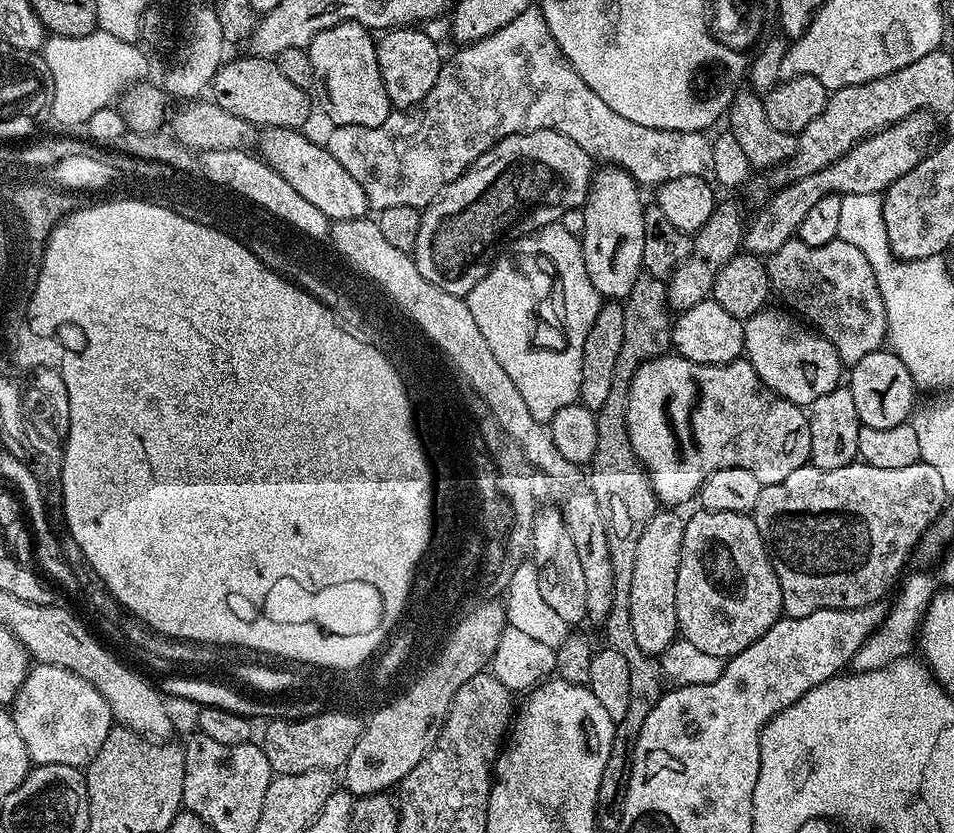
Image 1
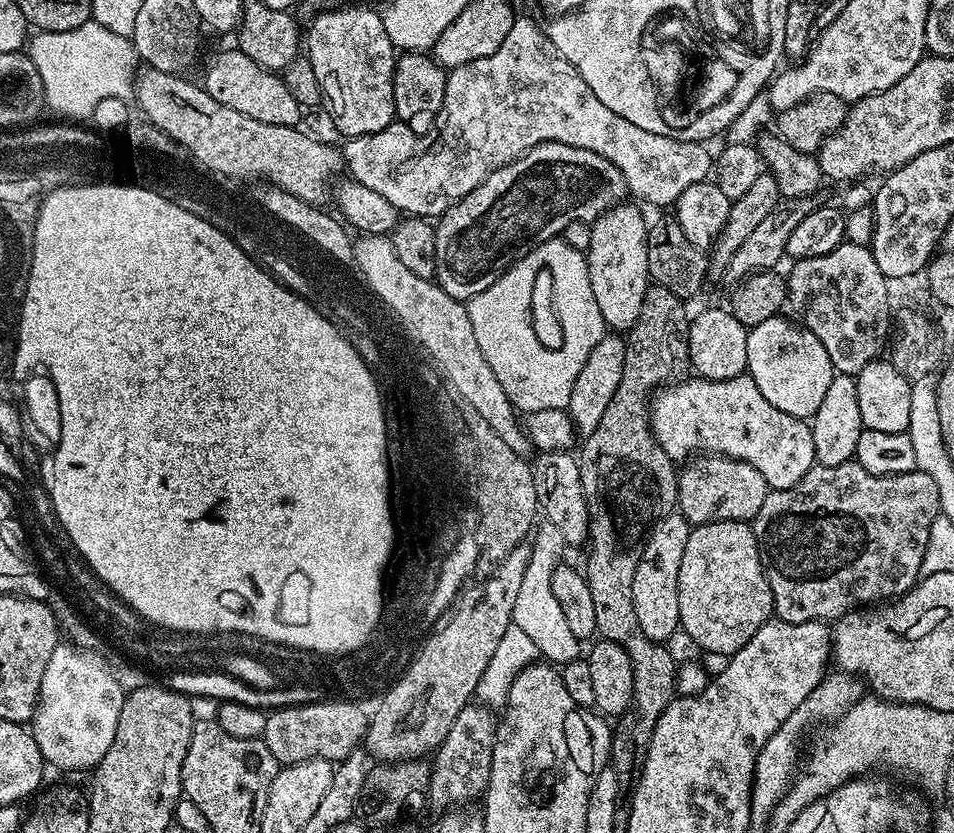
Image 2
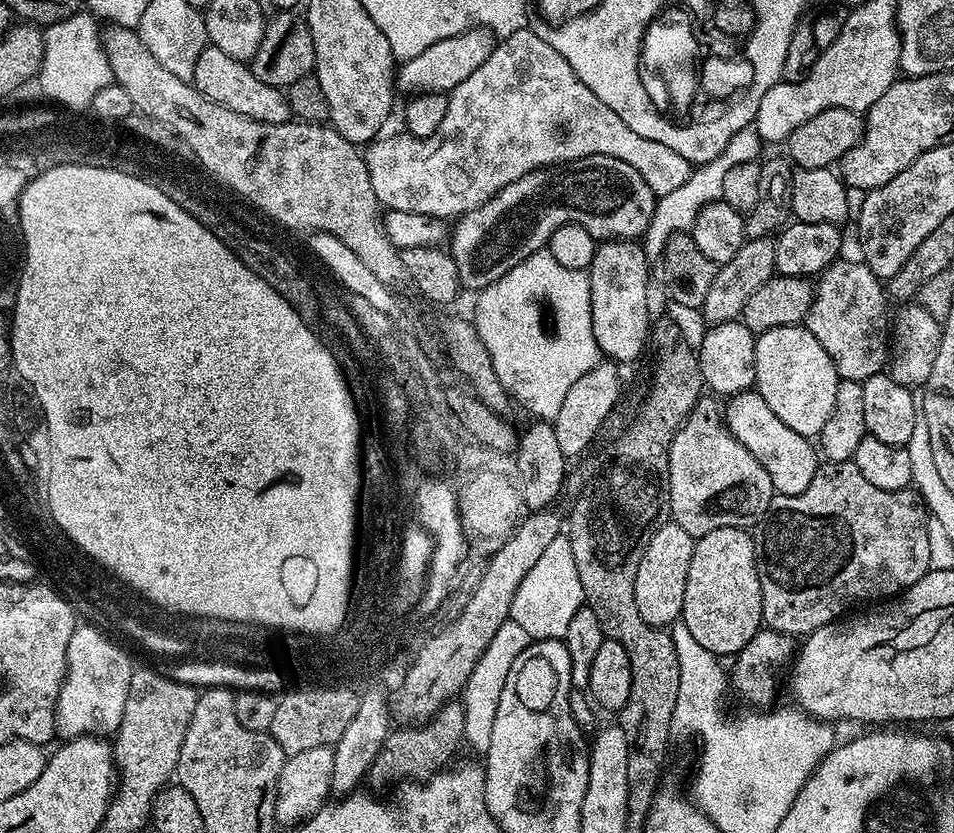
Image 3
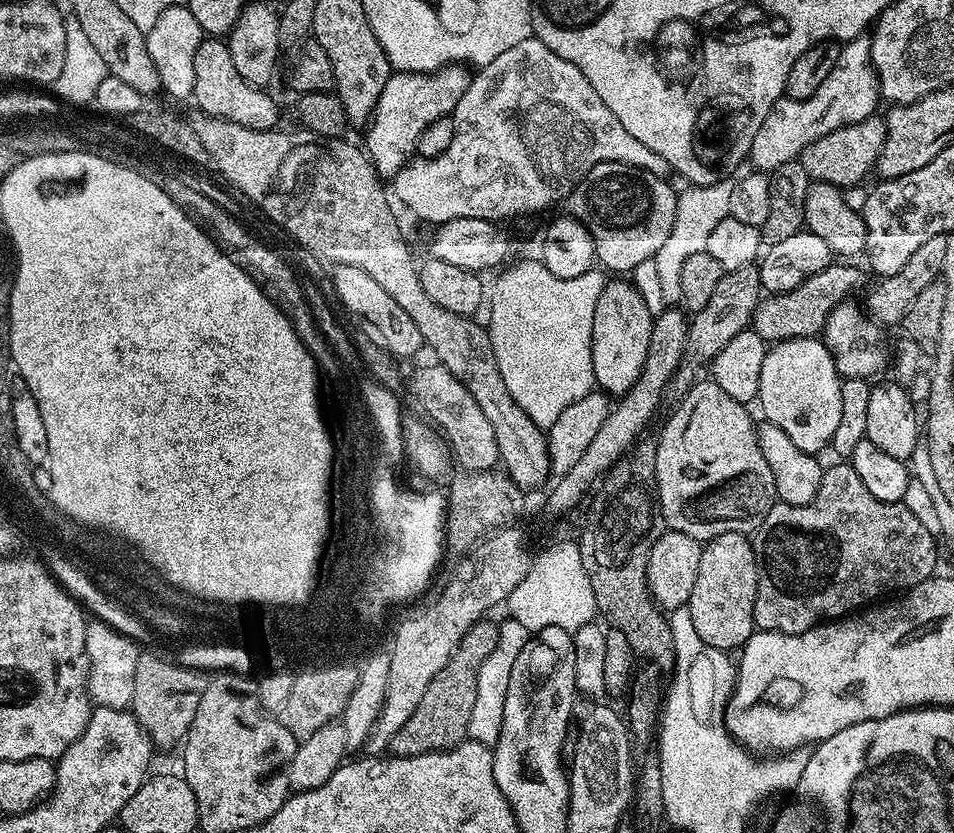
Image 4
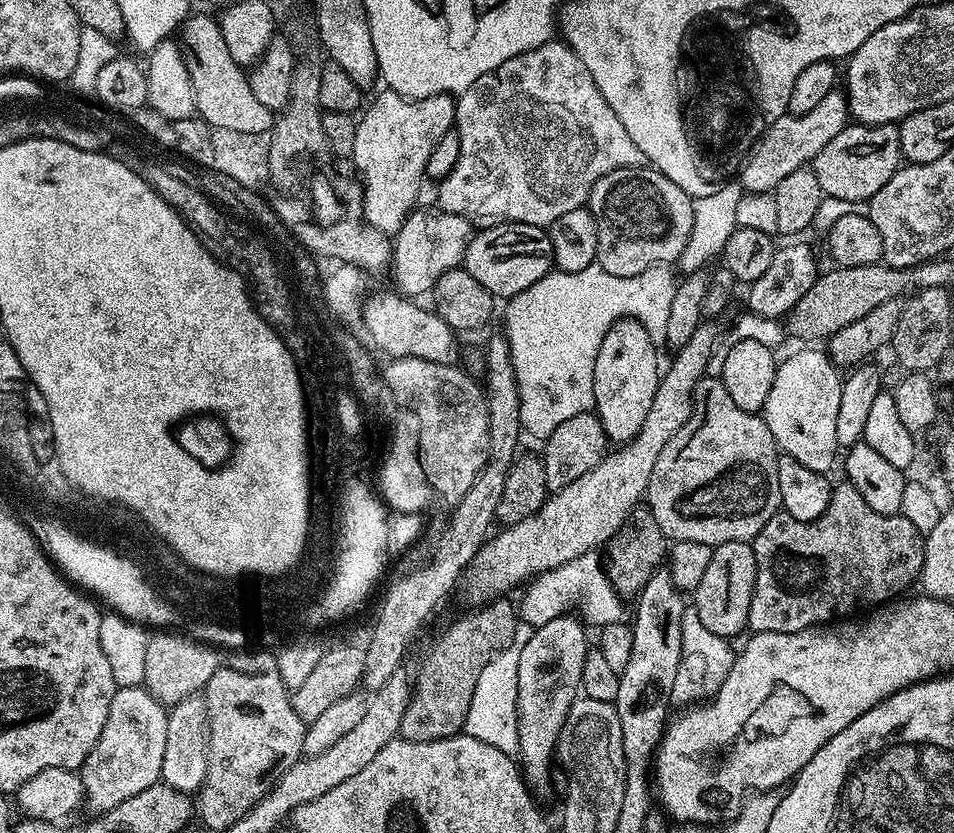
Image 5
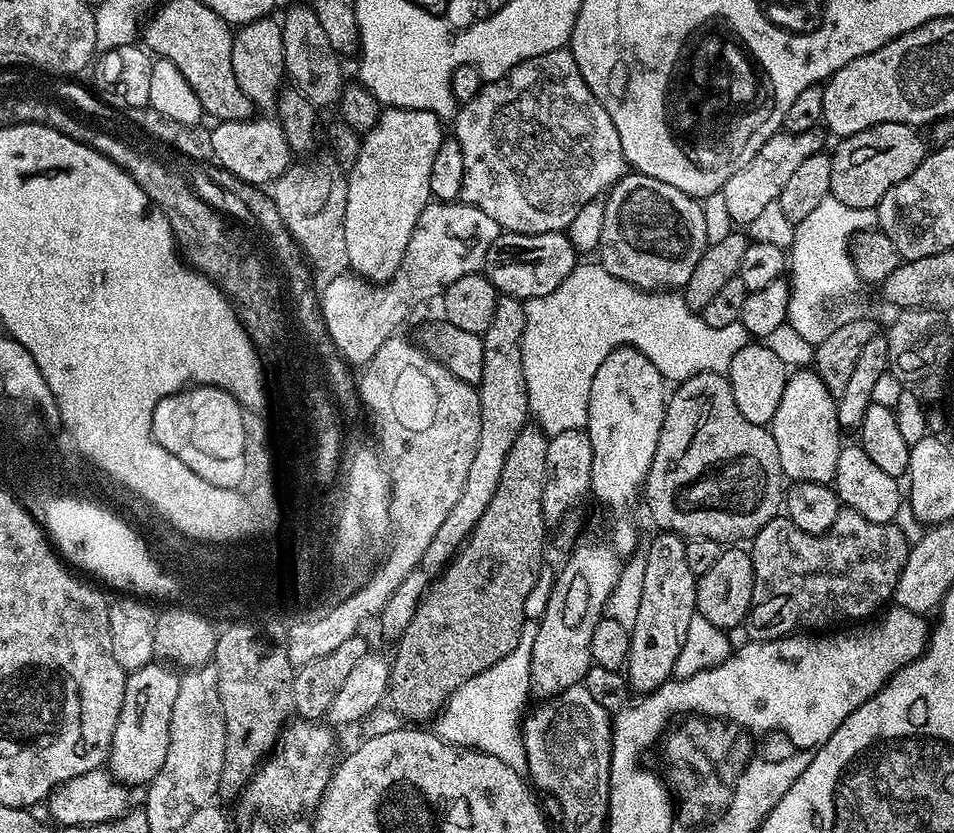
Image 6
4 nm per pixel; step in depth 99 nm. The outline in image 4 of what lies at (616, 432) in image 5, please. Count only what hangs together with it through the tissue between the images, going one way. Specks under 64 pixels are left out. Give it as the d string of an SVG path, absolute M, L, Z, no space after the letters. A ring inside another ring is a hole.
M612 278L605 283L602 294L598 294L598 306L594 306L592 327L594 378L605 393L616 398L628 392L638 382L638 374L642 374L654 319L654 312L648 309L639 290L624 280L627 279Z

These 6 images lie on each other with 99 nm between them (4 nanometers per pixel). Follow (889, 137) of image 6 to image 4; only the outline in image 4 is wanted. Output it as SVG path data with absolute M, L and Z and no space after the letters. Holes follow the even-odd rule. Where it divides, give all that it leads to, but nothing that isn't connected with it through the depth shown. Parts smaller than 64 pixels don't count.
M879 115L867 116L857 124L847 124L836 130L830 130L828 134L822 134L814 142L810 142L802 154L798 157L800 165L806 170L809 181L818 184L833 184L841 190L854 188L865 183L868 172L876 167L876 159L880 157L880 151L886 140L886 128L884 120Z

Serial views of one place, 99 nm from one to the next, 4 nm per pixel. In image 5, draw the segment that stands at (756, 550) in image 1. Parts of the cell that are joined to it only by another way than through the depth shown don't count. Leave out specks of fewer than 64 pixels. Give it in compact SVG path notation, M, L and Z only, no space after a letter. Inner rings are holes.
M747 540L722 542L712 549L712 557L704 571L702 582L698 582L694 593L694 607L702 626L725 638L733 638L748 628L750 602L754 594L756 563L754 550Z

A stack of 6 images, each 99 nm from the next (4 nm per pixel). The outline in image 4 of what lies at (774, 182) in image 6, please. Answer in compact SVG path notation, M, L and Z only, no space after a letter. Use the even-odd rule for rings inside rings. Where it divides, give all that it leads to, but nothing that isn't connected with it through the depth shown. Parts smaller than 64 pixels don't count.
M867 35L856 36L841 47L838 58L834 62L834 70L826 74L822 86L810 94L805 100L777 100L762 126L758 126L758 134L754 134L754 142L750 153L750 164L753 169L770 174L778 166L797 159L802 150L822 134L836 130L847 124L857 124L877 111L876 100L879 99L876 83L876 71L872 68L872 41Z

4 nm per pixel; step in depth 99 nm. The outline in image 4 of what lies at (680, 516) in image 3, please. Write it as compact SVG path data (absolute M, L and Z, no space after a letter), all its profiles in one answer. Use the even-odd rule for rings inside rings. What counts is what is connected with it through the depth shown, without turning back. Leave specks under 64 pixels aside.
M711 378L697 379L691 390L685 396L680 397L673 408L676 409L673 410L672 417L665 422L664 429L660 432L660 440L655 441L656 501L660 504L660 513L665 525L671 531L690 534L690 538L701 542L707 542L716 536L730 534L731 532L755 533L761 522L766 518L766 514L770 514L773 504L777 503L778 500L776 487L774 486L774 474L770 474L770 466L762 455L762 446L758 446L758 438L756 437L757 421L752 421L751 414L747 412L749 409L745 405L738 403L734 398L730 398L730 394L726 394L726 390L722 390L722 386L718 386L715 380Z

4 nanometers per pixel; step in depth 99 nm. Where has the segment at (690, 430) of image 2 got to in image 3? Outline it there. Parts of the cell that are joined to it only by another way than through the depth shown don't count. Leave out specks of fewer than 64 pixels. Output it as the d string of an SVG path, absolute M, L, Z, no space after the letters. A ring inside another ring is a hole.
M749 390L731 397L723 405L722 419L734 438L742 442L742 446L746 446L746 450L750 450L758 462L762 462L766 474L770 474L773 493L793 496L802 494L802 490L810 486L818 467L817 445L809 437L798 434L798 430L790 430L790 426L786 426L786 422L782 422L782 418L778 418L770 406L766 406L759 392Z

